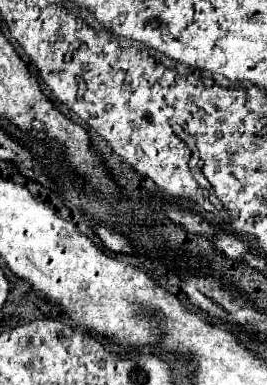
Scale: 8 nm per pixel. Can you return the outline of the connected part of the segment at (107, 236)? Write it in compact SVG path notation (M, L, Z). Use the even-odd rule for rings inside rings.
M97 227L97 235L103 241L107 249L113 249L115 253L133 253L133 247L121 233L113 233L113 229L107 227Z

